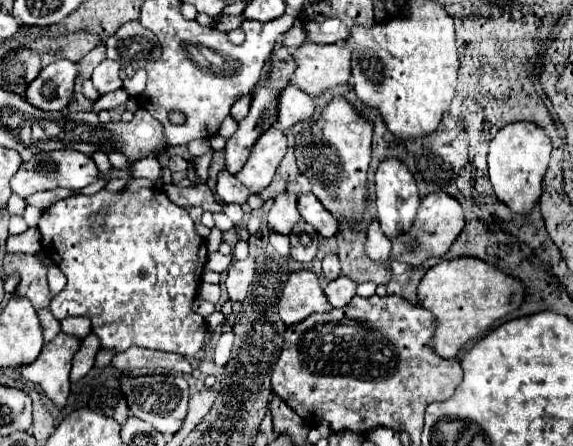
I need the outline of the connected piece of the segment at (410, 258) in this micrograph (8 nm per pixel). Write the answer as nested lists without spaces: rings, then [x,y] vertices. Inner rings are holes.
[[[435,191],[429,193],[427,197],[421,199],[415,223],[411,225],[411,229],[407,233],[403,233],[403,237],[399,237],[399,241],[391,241],[393,249],[391,249],[391,261],[399,261],[399,263],[407,263],[411,267],[419,267],[423,261],[433,259],[433,257],[443,257],[451,243],[459,237],[459,233],[463,231],[465,219],[463,219],[463,209],[459,205],[459,201],[443,191]],[[413,239],[419,239],[419,251],[411,253],[409,247],[413,243]]]

